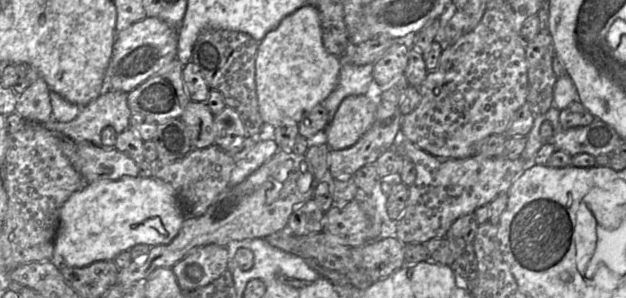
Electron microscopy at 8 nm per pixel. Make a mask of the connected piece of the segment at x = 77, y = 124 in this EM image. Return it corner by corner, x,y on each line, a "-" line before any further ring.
111,91
83,106
79,115
70,122
50,119
40,124
49,131
63,133
75,142
89,141
99,146
104,128
112,126
120,134
130,127
131,115
128,93

